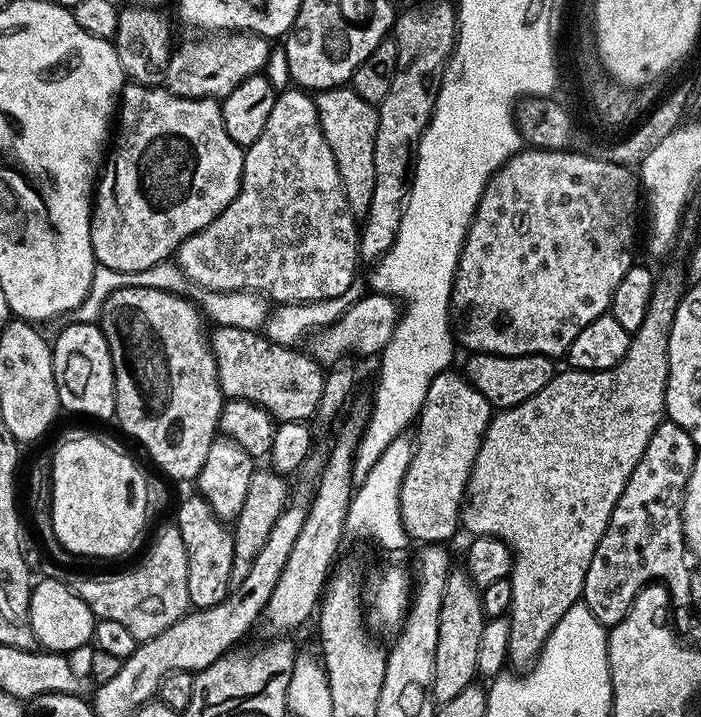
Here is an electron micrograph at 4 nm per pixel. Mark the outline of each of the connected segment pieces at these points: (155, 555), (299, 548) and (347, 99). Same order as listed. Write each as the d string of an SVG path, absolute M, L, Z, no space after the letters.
M175 522L168 525L156 536L152 549L144 556L137 568L104 576L101 580L84 580L75 585L76 593L90 606L90 610L101 620L122 622L122 626L133 630L169 628L189 611L186 590L186 546Z
M360 404L348 416L328 461L322 464L316 482L316 492L312 496L312 505L306 514L306 522L294 541L294 550L290 550L290 558L286 558L286 566L278 578L278 586L274 586L274 594L270 594L270 602L266 602L262 619L258 628L265 632L265 637L280 638L292 634L299 624L313 619L322 593L337 563L336 554L340 550L340 542L346 538L347 512L350 510L354 493L352 467L356 463L356 454L361 451L361 441L365 427L369 423L369 405Z
M350 86L323 89L315 97L315 102L324 137L340 170L346 202L353 216L363 218L370 210L370 200L374 198L376 182L374 152L380 117L377 105L363 100Z

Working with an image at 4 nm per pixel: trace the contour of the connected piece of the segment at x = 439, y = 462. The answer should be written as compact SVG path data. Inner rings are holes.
M447 370L440 372L436 377L433 378L433 381L430 382L430 388L426 390L425 404L421 406L420 414L418 417L418 423L415 425L414 431L416 430L416 436L414 435L414 447L412 449L412 461L409 464L409 469L406 470L406 476L402 480L401 488L401 520L404 523L404 528L408 532L409 537L413 541L420 540L424 544L439 544L441 542L448 542L448 539L455 534L456 528L458 532L458 525L462 520L462 503L466 498L466 493L468 490L468 479L472 473L472 467L476 461L476 455L480 449L480 443L482 438L486 434L488 429L488 423L492 421L494 415L494 409L489 402L489 400L483 396L482 393L476 389L472 383L467 378L467 375L454 372L455 370Z

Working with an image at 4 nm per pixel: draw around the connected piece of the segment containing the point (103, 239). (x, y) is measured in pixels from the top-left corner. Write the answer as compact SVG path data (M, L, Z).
M143 82L125 83L124 91L120 93L118 105L118 121L120 125L114 128L114 144L116 149L111 149L106 163L102 168L102 175L94 189L94 203L92 205L92 253L96 255L96 263L99 267L108 268L112 272L145 272L154 267L155 264L163 264L175 253L182 241L198 234L214 218L234 202L234 198L240 193L240 183L244 177L244 154L245 149L230 134L226 132L226 122L222 118L222 107L215 99L201 98L195 100L189 96L175 96L164 86L149 86Z

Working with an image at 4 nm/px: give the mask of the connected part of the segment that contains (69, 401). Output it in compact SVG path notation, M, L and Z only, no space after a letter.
M69 322L56 340L51 341L54 362L54 382L58 386L60 407L65 413L77 412L80 416L93 416L96 420L111 421L116 414L114 366L110 346L99 324Z

